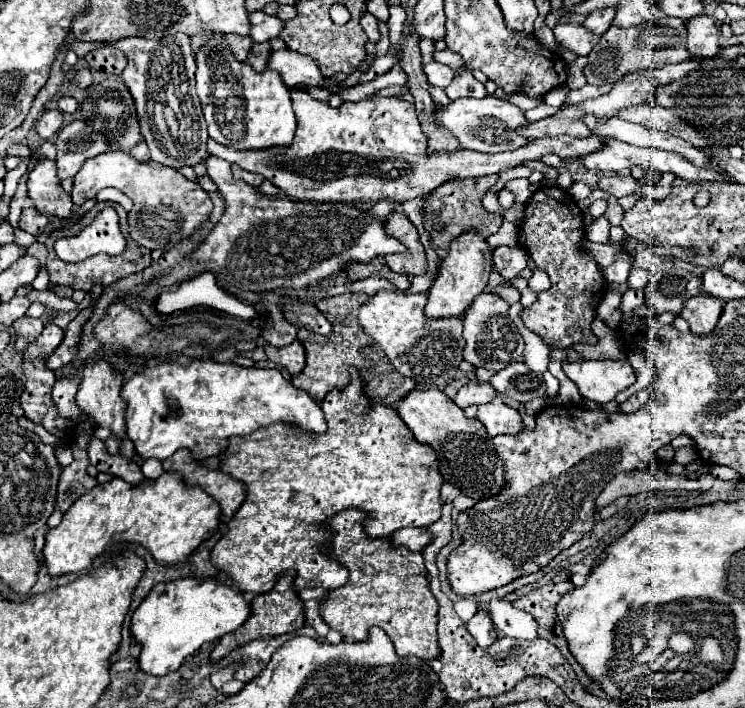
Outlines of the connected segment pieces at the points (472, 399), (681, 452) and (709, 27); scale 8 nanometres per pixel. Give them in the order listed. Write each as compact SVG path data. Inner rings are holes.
M470 381L468 385L464 385L456 397L454 397L454 403L462 409L470 407L470 405L484 405L484 403L490 403L494 399L496 391L492 389L490 383L482 383L482 381Z
M682 447L682 449L676 449L676 455L674 455L674 463L680 463L680 465L688 465L696 459L696 449L694 447Z
M696 15L686 19L686 51L688 59L708 59L718 55L718 27L712 17L708 15Z

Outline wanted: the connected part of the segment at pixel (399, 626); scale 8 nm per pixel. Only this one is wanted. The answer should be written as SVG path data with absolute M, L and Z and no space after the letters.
M360 509L340 511L330 521L332 557L350 569L350 579L344 587L328 593L328 599L320 607L322 619L344 635L346 641L364 641L370 627L380 627L390 637L400 657L414 655L418 659L436 659L440 645L436 641L436 609L438 601L428 587L428 573L422 553L392 547L390 537L372 539L362 529L362 521L368 515Z

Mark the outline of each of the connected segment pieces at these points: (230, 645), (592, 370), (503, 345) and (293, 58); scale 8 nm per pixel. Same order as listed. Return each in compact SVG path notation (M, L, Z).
M272 589L268 593L262 593L262 595L256 595L252 599L252 617L242 625L238 627L236 631L232 633L226 633L220 643L214 647L212 651L212 661L220 661L224 655L228 655L232 649L240 647L240 645L246 645L248 641L252 639L262 639L262 637L276 637L276 635L284 635L284 633L292 633L296 629L300 629L302 625L306 623L306 617L304 617L304 603L300 601L298 593L288 589L288 591L278 591L278 589Z
M628 359L622 361L576 361L562 363L564 373L576 383L584 399L600 405L610 403L618 391L636 381L636 373Z
M482 293L476 297L476 301L468 307L468 313L464 313L464 359L470 361L476 367L486 367L490 371L500 371L510 363L522 361L524 341L518 333L518 327L508 317L508 303L494 295L494 293Z
M280 49L272 51L272 57L268 59L268 69L280 73L284 85L294 87L294 85L318 85L324 77L322 71L318 69L318 63L312 57L300 55L290 49Z

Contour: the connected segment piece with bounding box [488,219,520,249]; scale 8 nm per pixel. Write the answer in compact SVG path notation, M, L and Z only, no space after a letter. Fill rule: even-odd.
M504 219L504 223L502 223L502 227L492 235L492 237L488 237L488 245L492 245L492 247L502 247L502 245L506 245L506 247L520 247L518 245L518 227L516 225L512 225L512 223L508 223L506 219Z

